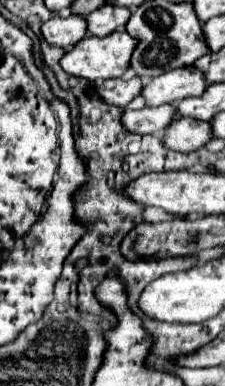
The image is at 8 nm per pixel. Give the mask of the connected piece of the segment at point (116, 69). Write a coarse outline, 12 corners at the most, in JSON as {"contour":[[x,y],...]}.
{"contour":[[124,30],[86,34],[60,60],[80,78],[120,78],[136,50]]}

